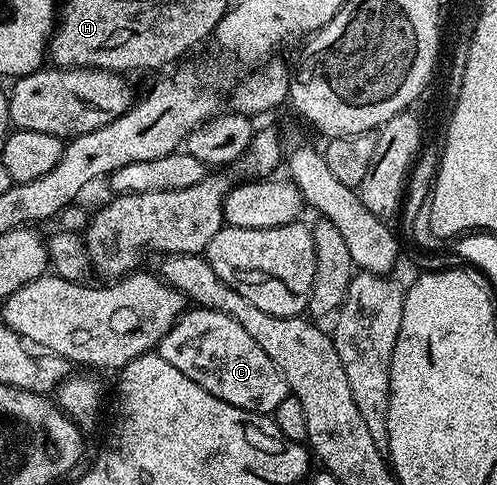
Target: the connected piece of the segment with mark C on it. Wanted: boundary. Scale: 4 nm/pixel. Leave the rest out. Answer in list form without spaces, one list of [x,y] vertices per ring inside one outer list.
[[[192,307],[181,313],[174,327],[170,327],[170,331],[166,331],[166,335],[160,340],[158,352],[162,359],[166,359],[166,363],[178,367],[178,371],[182,371],[186,379],[194,379],[194,383],[210,391],[210,395],[251,413],[271,415],[278,403],[290,396],[286,379],[278,371],[270,355],[266,355],[266,351],[262,351],[262,347],[258,347],[258,343],[250,339],[250,331],[245,331],[242,323],[230,319],[230,315],[222,315],[213,309]]]

